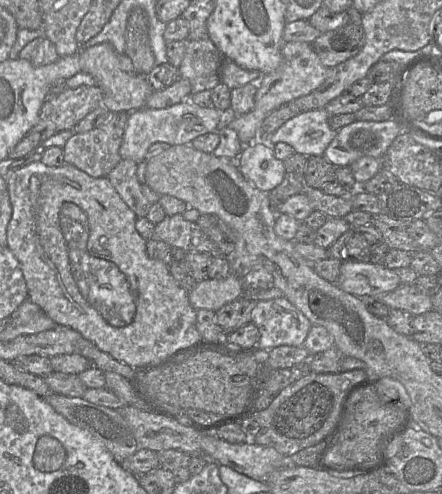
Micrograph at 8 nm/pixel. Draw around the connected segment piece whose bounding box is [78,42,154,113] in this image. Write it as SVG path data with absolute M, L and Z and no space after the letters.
M101 43L90 47L82 47L78 51L81 72L90 74L95 85L103 91L102 106L110 112L131 112L144 108L147 100L154 92L146 75L127 73L120 68L118 54L110 43Z

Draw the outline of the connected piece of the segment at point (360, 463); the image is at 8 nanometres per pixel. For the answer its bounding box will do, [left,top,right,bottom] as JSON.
[319,387,404,470]

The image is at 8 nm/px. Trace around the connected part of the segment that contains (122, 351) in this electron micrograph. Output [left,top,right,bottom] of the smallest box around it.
[6,161,202,369]

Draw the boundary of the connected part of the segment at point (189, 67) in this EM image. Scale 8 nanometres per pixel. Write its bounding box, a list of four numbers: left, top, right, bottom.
[178,39,224,94]

